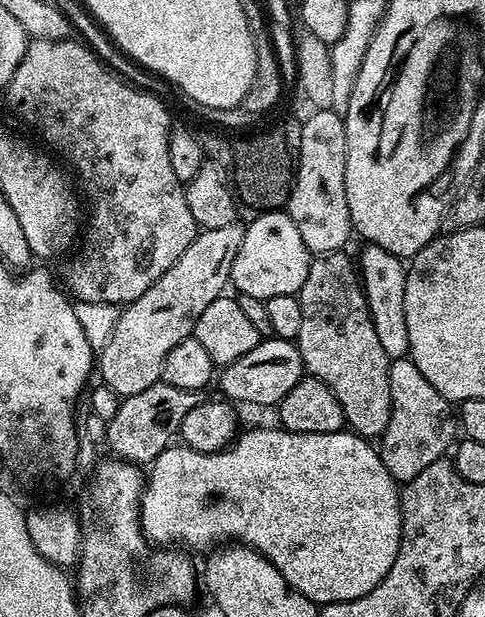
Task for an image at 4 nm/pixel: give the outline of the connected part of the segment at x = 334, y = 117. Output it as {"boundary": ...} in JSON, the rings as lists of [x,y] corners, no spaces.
{"boundary":[[[312,109],[308,118],[302,119],[301,148],[299,149],[299,167],[295,170],[295,183],[291,186],[291,195],[287,201],[285,212],[297,224],[297,232],[301,232],[301,240],[305,240],[305,248],[313,256],[334,254],[344,249],[350,238],[353,238],[351,217],[349,216],[348,194],[345,192],[345,156],[347,155],[347,123],[344,115],[333,109]]]}

